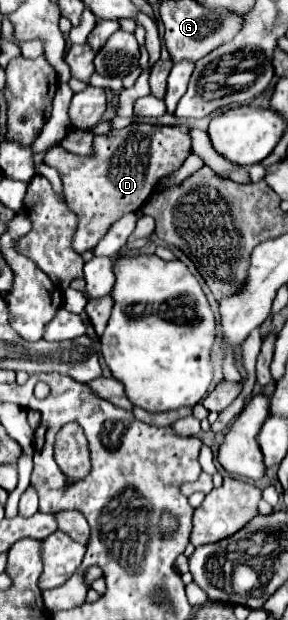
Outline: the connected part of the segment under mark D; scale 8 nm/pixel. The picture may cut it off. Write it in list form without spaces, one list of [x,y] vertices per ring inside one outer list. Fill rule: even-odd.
[[[136,123],[136,125],[124,127],[124,129],[110,131],[108,135],[94,137],[94,149],[92,149],[90,157],[74,159],[74,155],[70,151],[62,149],[60,145],[54,145],[52,149],[48,149],[44,155],[44,163],[58,169],[60,179],[64,183],[66,205],[70,207],[70,211],[74,211],[78,215],[78,229],[76,229],[74,241],[72,241],[74,251],[84,253],[84,251],[92,249],[114,221],[118,221],[124,213],[138,211],[146,203],[150,193],[156,189],[160,177],[166,173],[172,173],[174,169],[178,169],[184,163],[184,159],[190,155],[190,147],[192,147],[190,127],[186,127],[186,125],[168,127],[168,125]]]

